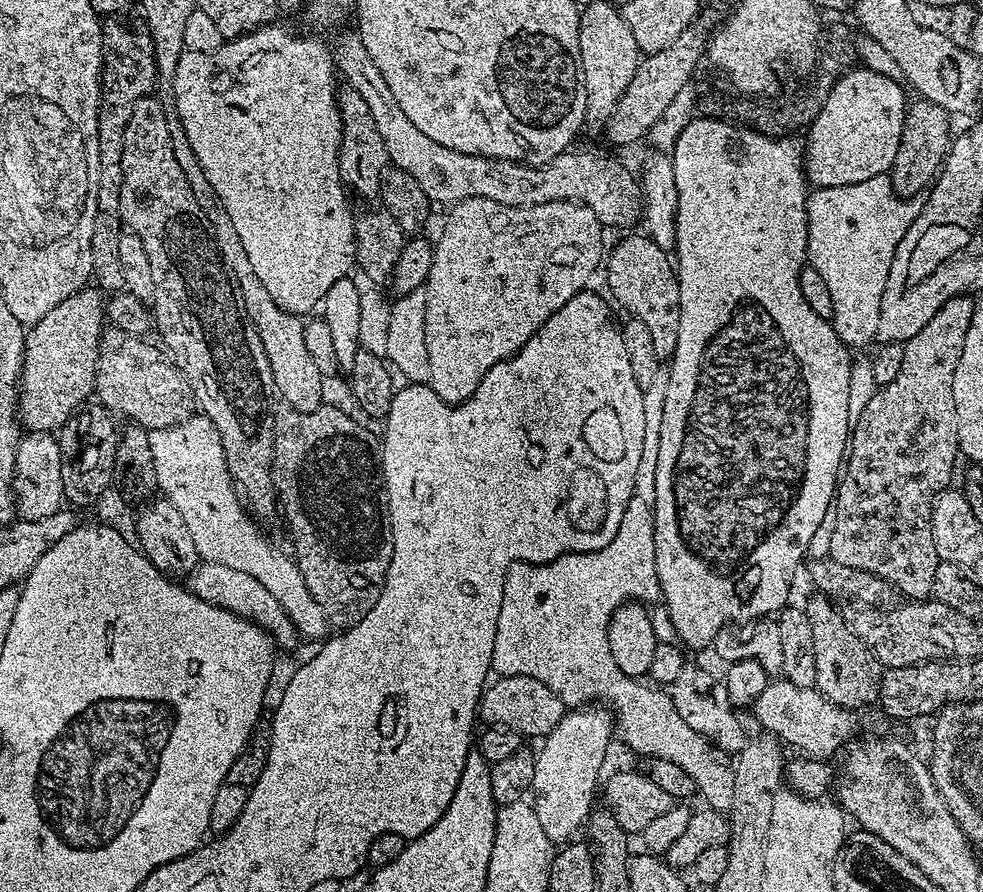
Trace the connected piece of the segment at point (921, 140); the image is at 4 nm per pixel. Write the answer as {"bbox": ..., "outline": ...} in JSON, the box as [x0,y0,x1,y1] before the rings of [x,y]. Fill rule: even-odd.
{"bbox":[890,98,952,196],"outline":[[[920,98],[907,110],[905,116],[903,113],[890,168],[890,173],[893,174],[892,184],[898,193],[912,196],[918,191],[918,194],[936,176],[952,141],[950,118],[943,108],[945,107],[941,103]]]}

